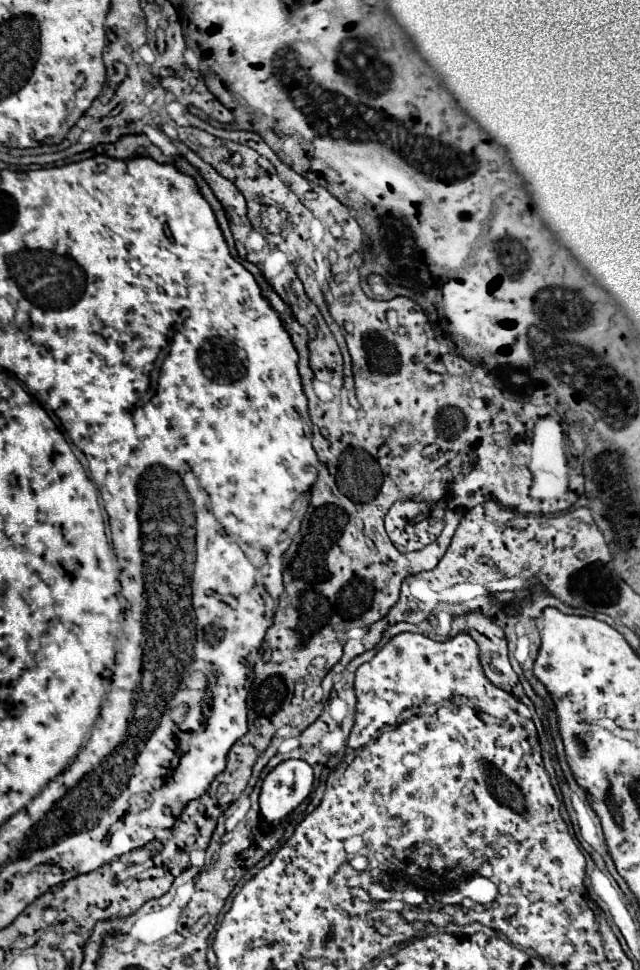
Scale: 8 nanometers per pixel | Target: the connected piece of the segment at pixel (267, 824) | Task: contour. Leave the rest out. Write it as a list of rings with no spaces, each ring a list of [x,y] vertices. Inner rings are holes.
[[[288,759],[276,765],[264,779],[260,791],[260,831],[262,835],[270,835],[272,827],[286,819],[312,791],[314,785],[314,771],[302,759]]]

